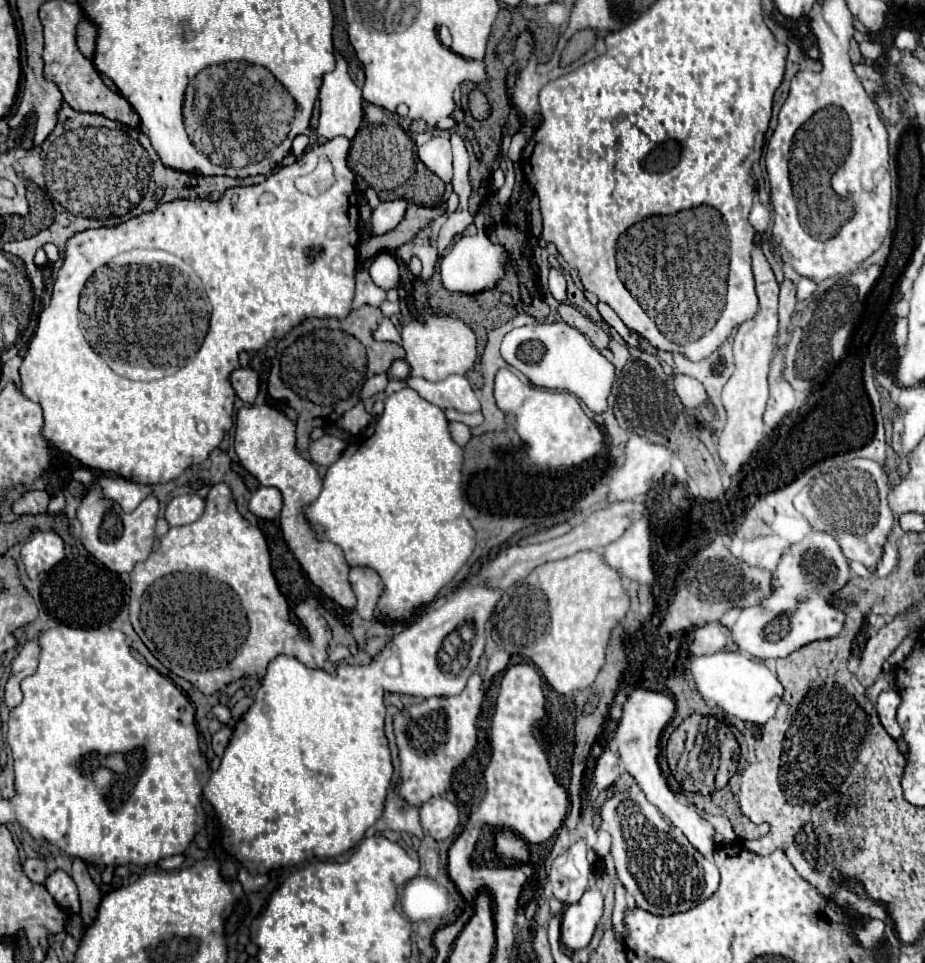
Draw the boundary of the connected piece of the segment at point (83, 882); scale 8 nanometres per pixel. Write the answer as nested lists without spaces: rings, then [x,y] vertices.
[[[73,860],[71,878],[79,888],[79,900],[81,900],[81,912],[79,914],[85,922],[85,926],[91,926],[91,922],[95,920],[99,902],[101,902],[101,892],[97,888],[97,884],[91,880],[85,862],[81,862],[81,860]]]

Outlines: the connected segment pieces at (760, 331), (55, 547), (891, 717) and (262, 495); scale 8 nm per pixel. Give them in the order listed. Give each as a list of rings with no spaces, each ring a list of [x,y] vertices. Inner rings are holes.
[[[753,250],[753,274],[757,284],[759,296],[759,314],[747,322],[743,322],[735,334],[733,354],[735,354],[735,372],[731,374],[729,382],[723,388],[723,406],[727,412],[727,424],[719,436],[719,458],[725,470],[733,476],[741,466],[749,460],[749,456],[757,450],[759,442],[765,436],[763,430],[763,412],[769,396],[767,372],[769,362],[775,350],[775,334],[777,334],[777,298],[779,298],[779,284],[773,276],[771,266],[767,264],[763,250]]]
[[[33,530],[27,542],[21,546],[21,562],[25,566],[25,574],[35,578],[39,572],[51,570],[65,558],[65,542],[55,530]]]
[[[889,688],[885,692],[879,694],[877,698],[877,714],[879,714],[879,720],[883,724],[883,728],[897,740],[901,738],[901,728],[899,728],[899,722],[895,718],[895,712],[897,712],[897,706],[899,706],[901,698],[897,694],[897,690]]]
[[[259,488],[249,500],[249,510],[263,520],[277,518],[281,506],[283,506],[281,492],[277,488]]]

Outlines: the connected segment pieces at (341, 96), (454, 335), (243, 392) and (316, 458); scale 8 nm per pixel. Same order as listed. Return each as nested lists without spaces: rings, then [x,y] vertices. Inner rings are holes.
[[[337,52],[337,68],[329,74],[325,74],[323,78],[323,84],[321,84],[321,90],[319,90],[319,102],[321,102],[321,116],[319,116],[319,126],[317,126],[317,134],[327,138],[327,140],[333,140],[337,136],[343,136],[343,138],[353,138],[353,134],[357,134],[359,126],[361,126],[361,116],[363,116],[363,110],[361,110],[361,88],[357,88],[353,84],[353,80],[349,78],[349,72],[347,72],[347,62],[345,58]]]
[[[417,310],[417,316],[419,320],[407,326],[407,346],[423,346],[423,352],[407,352],[405,360],[411,366],[411,376],[421,376],[429,382],[437,382],[451,374],[465,374],[469,368],[473,368],[475,334],[461,318],[445,314],[441,310]]]
[[[241,368],[235,370],[231,374],[231,386],[235,390],[235,394],[245,402],[245,404],[253,404],[259,392],[259,382],[257,382],[257,374],[249,368]]]
[[[325,434],[323,438],[311,442],[309,446],[311,460],[321,466],[331,466],[343,454],[343,450],[345,450],[345,442],[331,434]]]

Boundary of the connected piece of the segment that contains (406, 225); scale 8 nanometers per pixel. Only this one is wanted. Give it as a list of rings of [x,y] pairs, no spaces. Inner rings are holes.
[[[446,196],[443,197],[443,204],[439,208],[425,208],[425,206],[409,206],[405,212],[405,218],[397,224],[397,228],[393,228],[391,232],[383,234],[383,236],[373,236],[369,240],[363,240],[359,244],[359,258],[361,260],[369,260],[375,258],[379,252],[393,252],[395,248],[403,246],[405,242],[413,240],[415,234],[427,226],[429,222],[433,222],[435,218],[439,218],[445,212]]]

